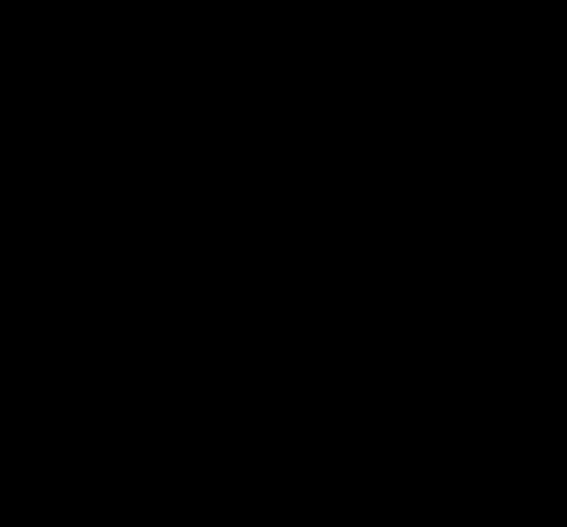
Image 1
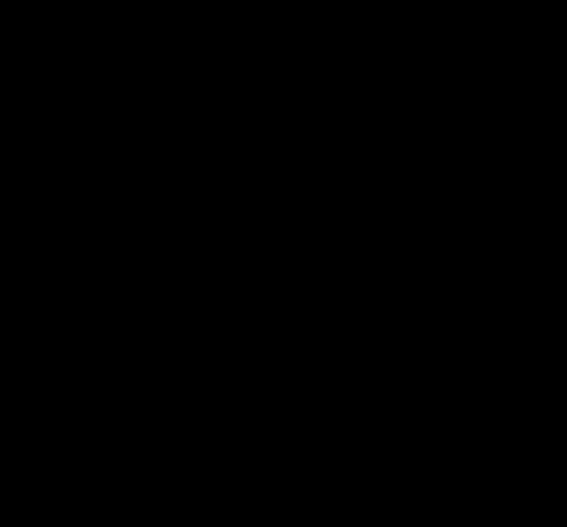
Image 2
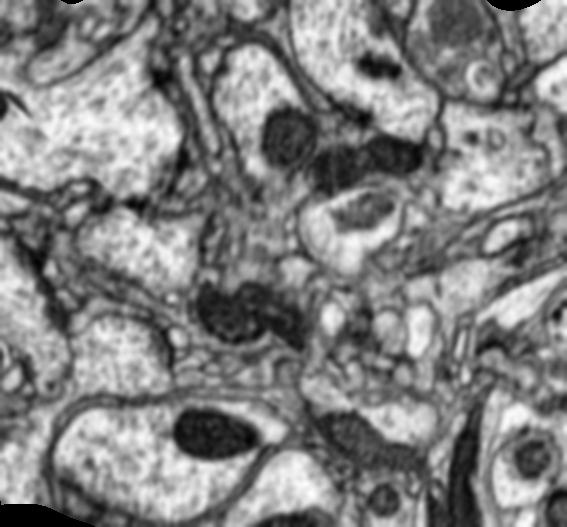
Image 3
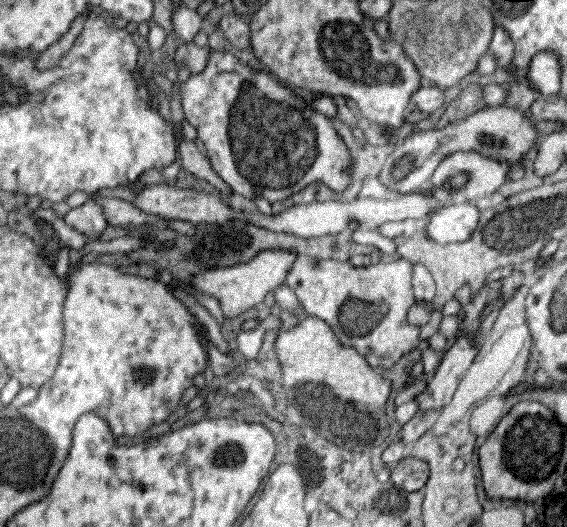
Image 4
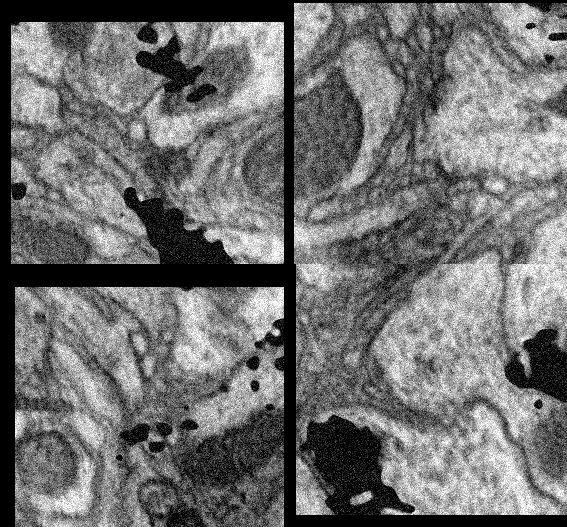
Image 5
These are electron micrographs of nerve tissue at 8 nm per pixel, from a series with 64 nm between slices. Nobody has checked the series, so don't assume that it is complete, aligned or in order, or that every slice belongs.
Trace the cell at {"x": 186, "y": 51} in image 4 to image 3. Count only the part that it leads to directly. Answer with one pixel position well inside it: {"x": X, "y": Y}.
{"x": 208, "y": 60}

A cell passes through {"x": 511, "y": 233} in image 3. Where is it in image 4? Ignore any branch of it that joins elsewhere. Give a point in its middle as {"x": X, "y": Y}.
{"x": 453, "y": 224}

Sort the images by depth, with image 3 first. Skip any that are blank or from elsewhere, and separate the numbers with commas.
3, 5, 4

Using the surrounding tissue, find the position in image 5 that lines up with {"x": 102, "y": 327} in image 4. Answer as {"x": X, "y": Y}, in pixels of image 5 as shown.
{"x": 466, "y": 310}

